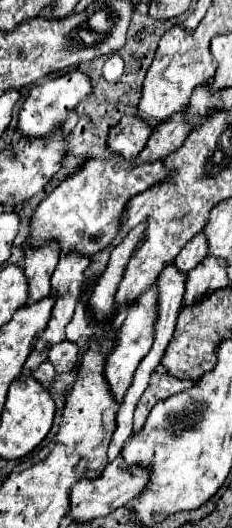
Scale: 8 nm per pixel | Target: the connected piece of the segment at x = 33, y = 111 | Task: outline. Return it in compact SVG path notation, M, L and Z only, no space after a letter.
M67 72L63 76L35 84L29 90L29 96L25 98L21 112L19 112L21 134L29 136L29 138L37 138L41 134L51 134L53 130L57 130L57 126L61 126L61 122L67 118L69 110L73 110L89 94L89 90L91 90L91 78L83 72Z

